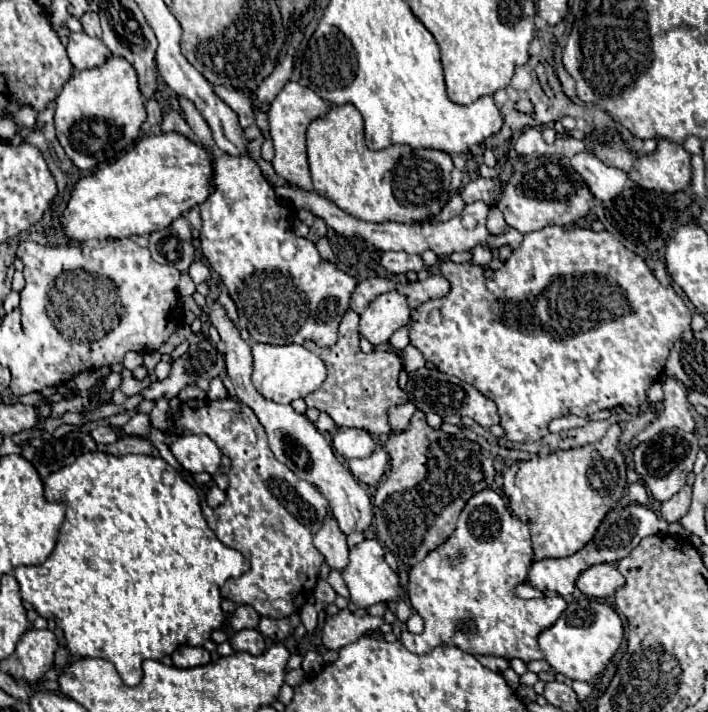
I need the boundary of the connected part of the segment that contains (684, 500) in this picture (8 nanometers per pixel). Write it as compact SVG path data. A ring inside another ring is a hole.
M681 488L671 500L661 504L661 518L665 522L679 522L685 512L689 512L689 500L691 500L691 488Z

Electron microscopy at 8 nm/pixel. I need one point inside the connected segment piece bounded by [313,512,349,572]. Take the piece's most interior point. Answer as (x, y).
(330, 541)

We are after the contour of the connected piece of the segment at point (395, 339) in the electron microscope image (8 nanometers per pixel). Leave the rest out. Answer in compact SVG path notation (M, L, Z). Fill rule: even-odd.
M409 324L397 330L389 339L389 343L399 352L403 352L409 346Z

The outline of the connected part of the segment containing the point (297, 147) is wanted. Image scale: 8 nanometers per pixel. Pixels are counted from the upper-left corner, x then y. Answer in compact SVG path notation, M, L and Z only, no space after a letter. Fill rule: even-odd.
M287 82L285 88L277 94L277 98L271 102L269 128L271 128L271 138L275 144L275 158L271 164L281 178L305 190L311 190L313 186L311 174L309 174L309 162L307 162L307 146L305 146L307 128L313 120L317 120L319 116L325 116L327 110L329 110L329 104L325 100L321 100L313 90L297 82Z

